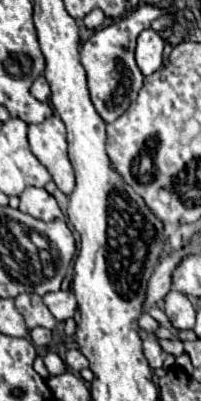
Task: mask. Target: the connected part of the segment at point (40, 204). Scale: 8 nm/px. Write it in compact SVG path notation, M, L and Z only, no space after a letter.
M28 186L20 194L20 210L38 220L44 220L44 222L62 218L62 212L60 212L56 200L44 188L34 188L34 186Z

